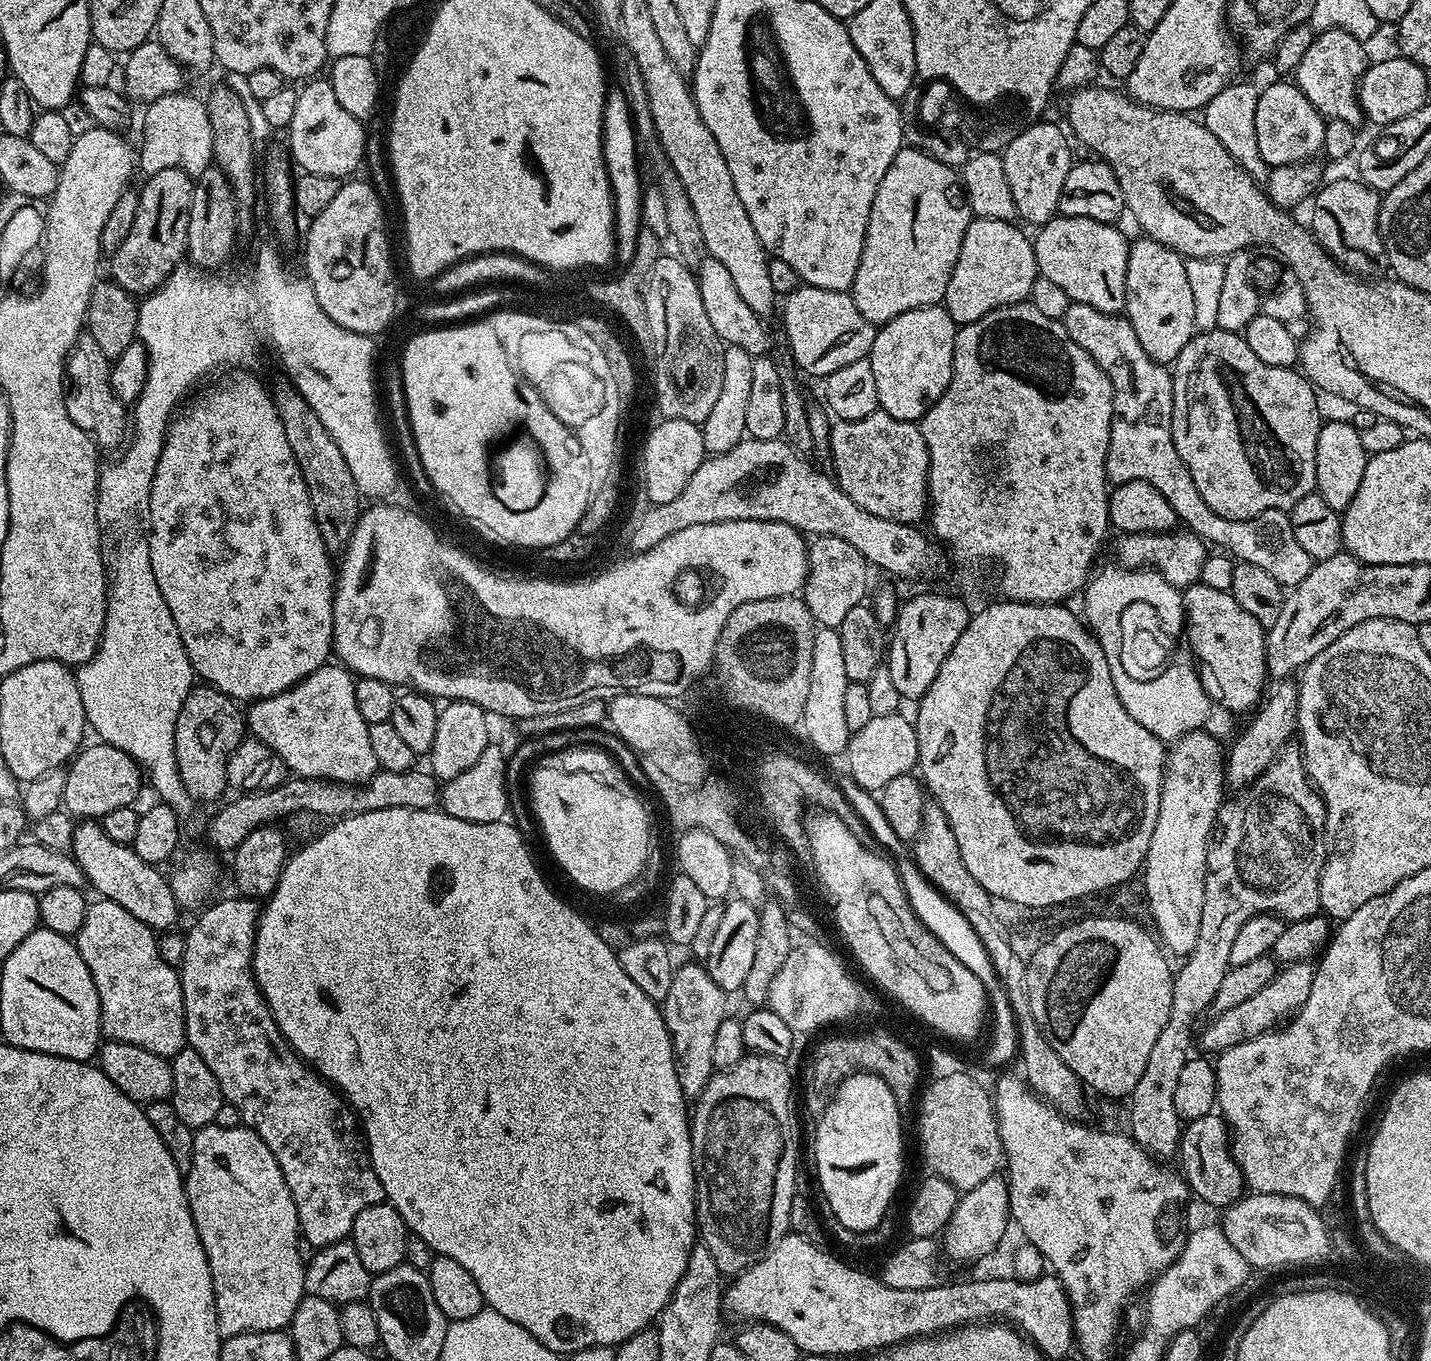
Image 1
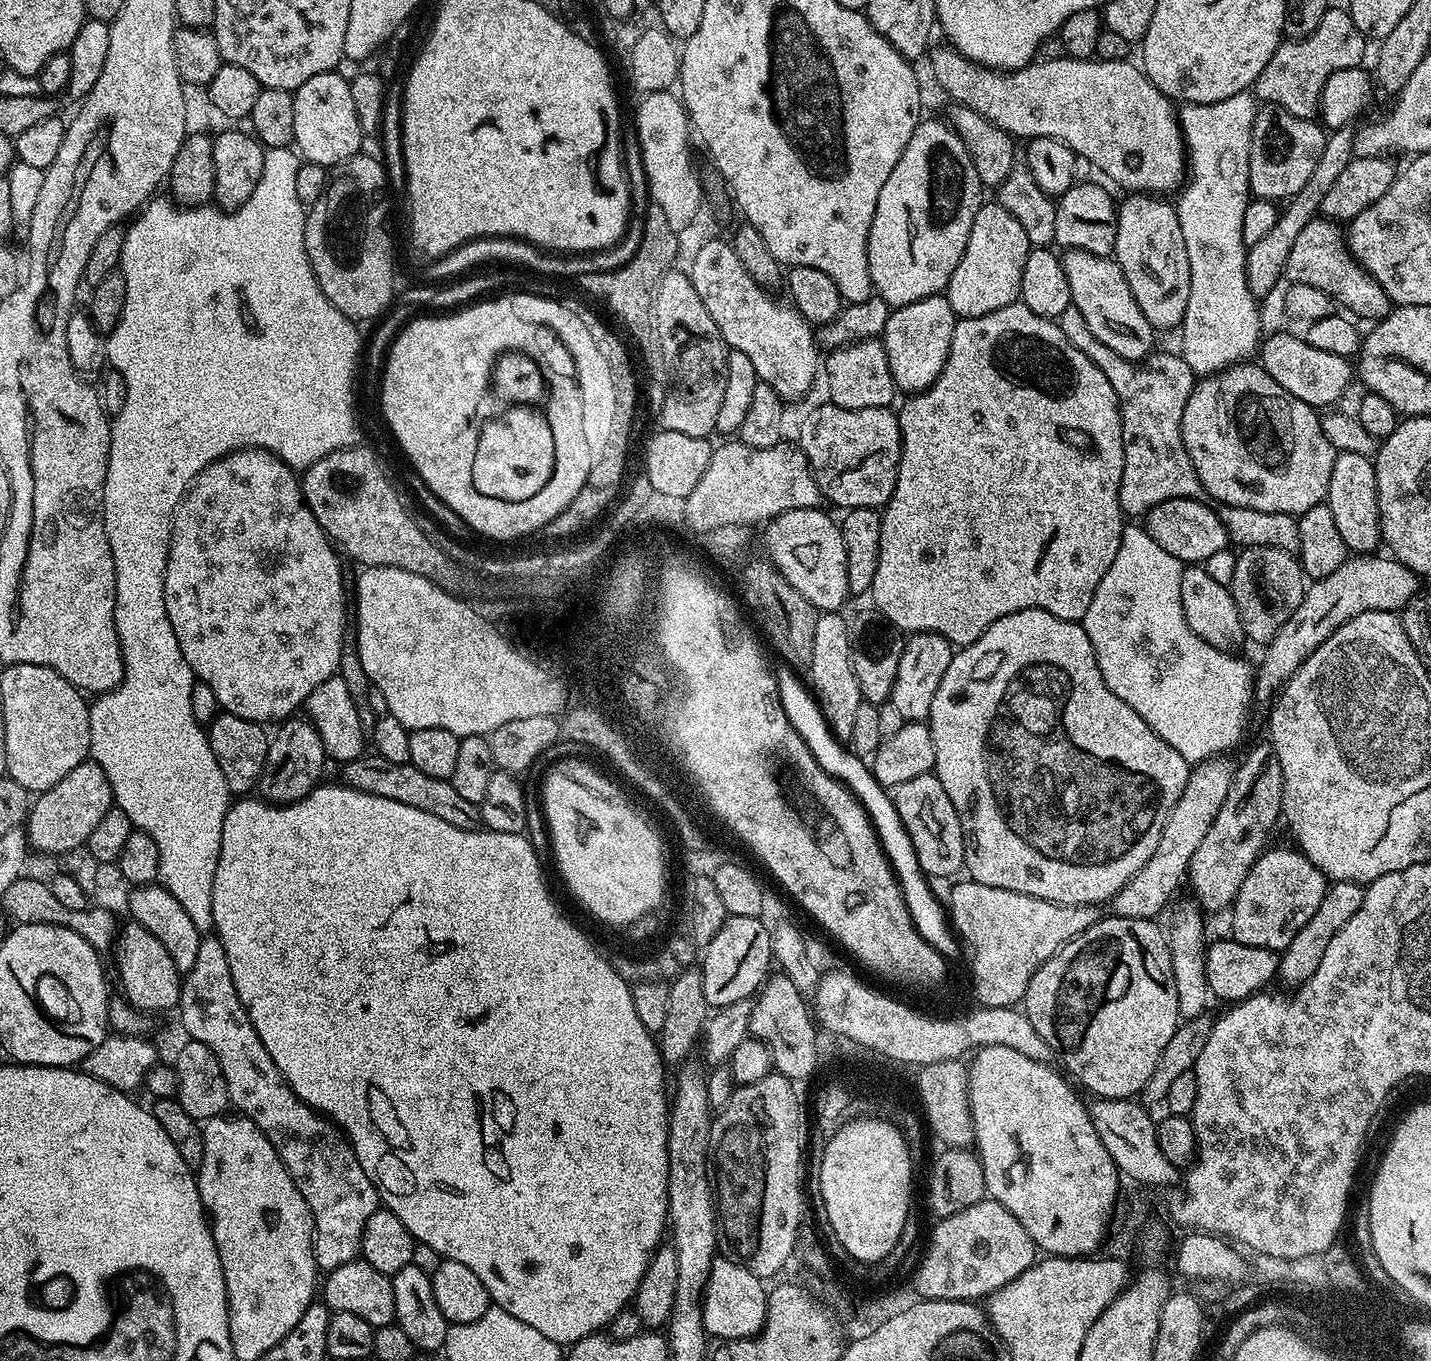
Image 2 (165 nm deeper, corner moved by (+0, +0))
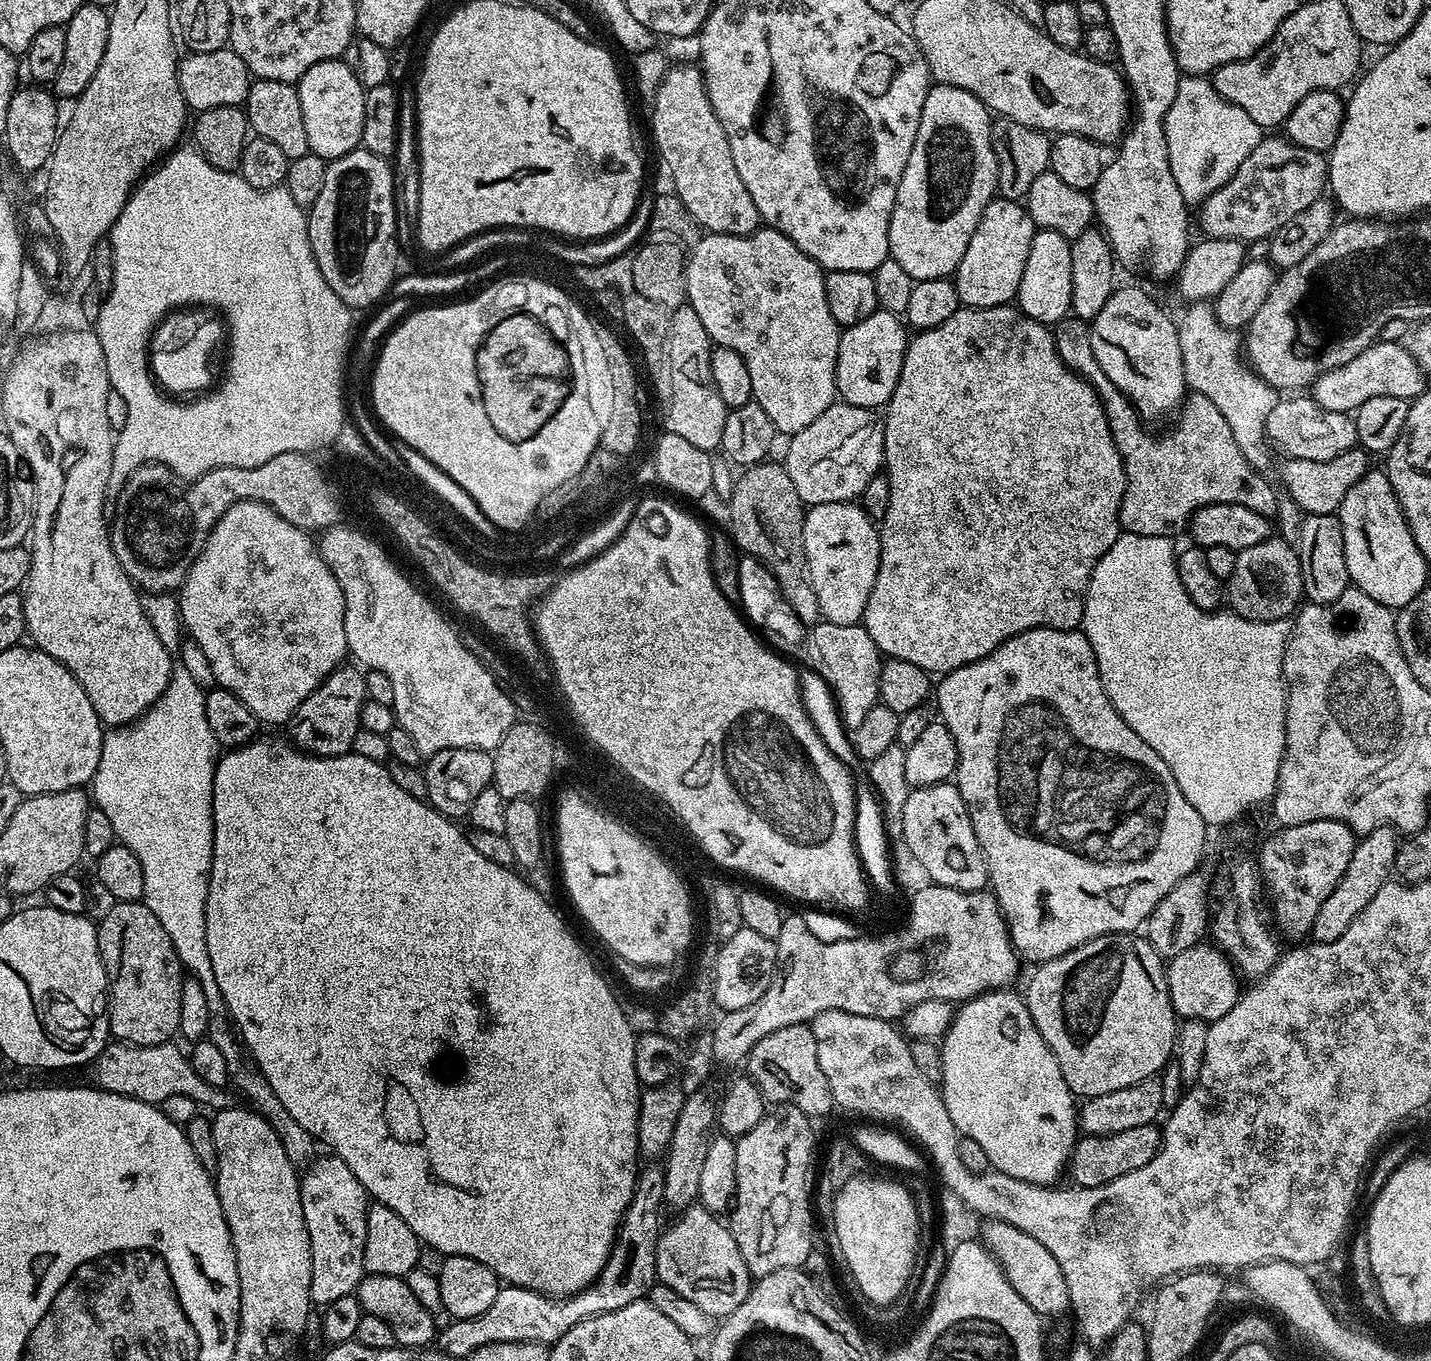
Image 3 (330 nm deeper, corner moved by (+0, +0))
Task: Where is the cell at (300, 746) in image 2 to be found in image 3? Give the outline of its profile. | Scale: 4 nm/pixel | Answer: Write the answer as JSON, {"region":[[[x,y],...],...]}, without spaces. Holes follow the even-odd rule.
{"region":[[[341,666],[331,672],[322,684],[298,706],[298,710],[287,721],[287,735],[300,751],[314,756],[346,756],[352,752],[355,735],[361,730],[362,706],[368,699],[364,672],[359,667]]]}

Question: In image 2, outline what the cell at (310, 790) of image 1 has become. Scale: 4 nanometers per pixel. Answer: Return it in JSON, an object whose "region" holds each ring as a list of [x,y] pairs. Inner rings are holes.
{"region":[[[375,754],[347,761],[341,768],[344,769],[341,770],[339,779],[354,790],[362,790],[378,798],[390,798],[394,802],[402,802],[402,806],[414,806],[414,810],[426,810],[426,814],[434,814],[434,818],[442,818],[442,822],[458,826],[458,830],[481,831],[480,806],[466,802],[466,798],[462,798],[462,794],[454,790],[451,780],[430,778],[430,774],[422,774],[422,770],[418,770],[413,764],[386,762],[386,758]]]}

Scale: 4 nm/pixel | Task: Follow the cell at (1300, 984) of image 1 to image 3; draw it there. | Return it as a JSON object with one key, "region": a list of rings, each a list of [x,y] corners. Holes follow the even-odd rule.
{"region":[[[1391,826],[1376,828],[1357,839],[1356,848],[1350,854],[1350,866],[1346,866],[1346,874],[1338,878],[1338,886],[1330,890],[1330,898],[1322,902],[1314,917],[1310,936],[1315,943],[1329,944],[1342,938],[1342,934],[1350,930],[1350,922],[1354,922],[1354,918],[1358,918],[1358,914],[1362,914],[1362,910],[1370,906],[1370,898],[1374,898],[1374,894],[1378,894],[1378,890],[1382,890],[1382,886],[1389,883],[1388,870],[1390,874],[1390,866],[1396,863],[1397,847],[1398,833]]]}

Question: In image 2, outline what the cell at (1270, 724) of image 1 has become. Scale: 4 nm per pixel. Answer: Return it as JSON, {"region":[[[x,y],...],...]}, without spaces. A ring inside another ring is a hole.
{"region":[[[1263,743],[1254,745],[1245,754],[1244,761],[1238,764],[1230,794],[1226,794],[1226,802],[1222,802],[1218,818],[1214,818],[1210,830],[1206,830],[1206,838],[1202,838],[1198,850],[1194,850],[1194,858],[1190,858],[1186,884],[1196,895],[1195,903],[1208,914],[1220,912],[1223,908],[1224,911],[1231,909],[1246,874],[1269,843],[1272,823],[1282,816],[1282,766],[1271,743]]]}

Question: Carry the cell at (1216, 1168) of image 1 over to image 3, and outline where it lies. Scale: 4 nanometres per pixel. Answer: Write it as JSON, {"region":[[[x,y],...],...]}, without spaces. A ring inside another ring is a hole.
{"region":[[[1155,1123],[1146,1126],[1134,1126],[1131,1130],[1122,1130],[1109,1136],[1081,1135],[1072,1148],[1072,1157],[1068,1159],[1067,1175],[1072,1175],[1071,1183],[1077,1188],[1097,1188],[1114,1182],[1114,1178],[1122,1178],[1122,1174],[1130,1174],[1130,1170],[1138,1170],[1146,1166],[1158,1154],[1162,1143],[1162,1132]]]}

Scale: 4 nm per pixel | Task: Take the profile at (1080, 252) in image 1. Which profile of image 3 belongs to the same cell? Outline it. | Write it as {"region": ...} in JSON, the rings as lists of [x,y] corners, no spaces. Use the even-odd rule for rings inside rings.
{"region":[[[1117,287],[1112,293],[1112,297],[1102,306],[1102,310],[1098,310],[1098,314],[1090,322],[1090,346],[1094,350],[1094,358],[1098,362],[1100,372],[1103,379],[1114,382],[1114,386],[1118,386],[1118,390],[1127,400],[1131,400],[1132,407],[1140,413],[1141,417],[1148,416],[1164,416],[1167,412],[1175,413],[1177,409],[1184,403],[1186,395],[1186,381],[1184,379],[1184,367],[1182,366],[1182,346],[1178,342],[1178,324],[1175,319],[1171,320],[1146,293],[1140,288],[1120,288]]]}

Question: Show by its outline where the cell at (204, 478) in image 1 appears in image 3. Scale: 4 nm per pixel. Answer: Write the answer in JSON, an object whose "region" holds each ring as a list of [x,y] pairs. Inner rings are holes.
{"region":[[[243,500],[231,504],[178,589],[183,631],[202,646],[217,685],[234,694],[263,723],[283,725],[291,720],[298,706],[349,655],[342,586],[338,586],[338,578],[320,557],[313,537],[311,540],[308,536],[305,529],[286,522],[262,502]]]}

